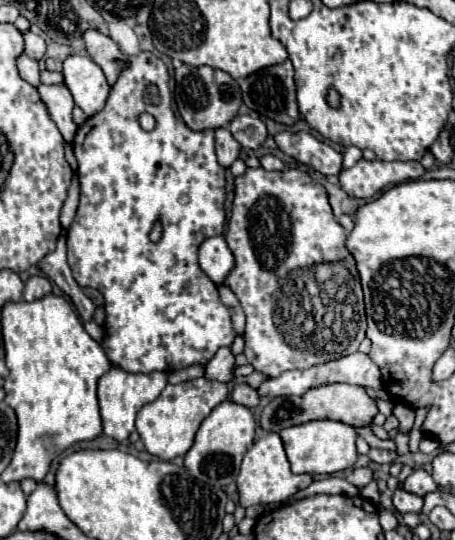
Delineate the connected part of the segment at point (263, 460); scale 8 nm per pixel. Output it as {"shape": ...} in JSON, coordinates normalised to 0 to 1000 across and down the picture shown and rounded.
{"shape":[[[596,800],[552,822],[552,830],[534,844],[530,874],[521,881],[521,907],[525,907],[525,937],[543,941],[556,933],[618,933],[648,911],[675,904],[684,896],[679,878],[644,878],[635,867],[635,852],[622,833],[618,807]]]}

